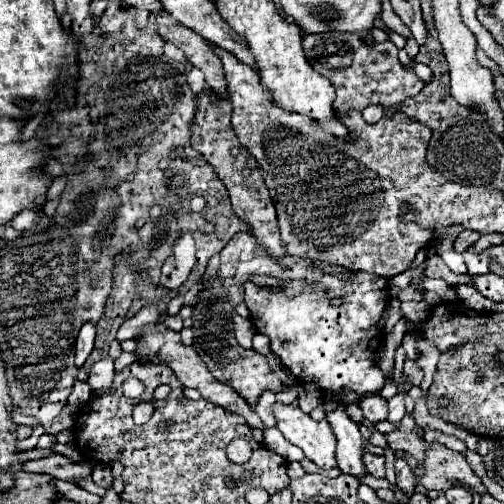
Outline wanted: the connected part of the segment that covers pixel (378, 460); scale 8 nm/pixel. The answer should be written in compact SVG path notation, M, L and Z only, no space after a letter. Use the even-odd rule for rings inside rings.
M363 453L363 463L367 467L367 471L379 479L385 477L385 457L379 457L379 455L373 455L373 453Z

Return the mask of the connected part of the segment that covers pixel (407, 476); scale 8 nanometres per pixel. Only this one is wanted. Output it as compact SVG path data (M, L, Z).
M397 459L395 461L395 471L397 471L397 487L403 493L413 495L413 491L415 491L415 479L413 479L413 471L407 465L407 461L405 459Z

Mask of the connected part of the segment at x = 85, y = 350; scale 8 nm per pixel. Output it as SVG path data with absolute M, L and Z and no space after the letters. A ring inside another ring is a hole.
M85 323L79 331L77 343L75 343L75 365L81 367L85 363L85 359L89 357L91 349L93 349L93 341L95 341L95 325L93 323Z

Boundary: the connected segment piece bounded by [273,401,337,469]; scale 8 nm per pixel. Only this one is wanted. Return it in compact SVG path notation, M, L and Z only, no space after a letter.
M273 403L273 415L277 419L277 429L283 437L301 447L305 457L313 461L319 469L333 469L335 463L335 435L327 421L313 421L299 405Z

